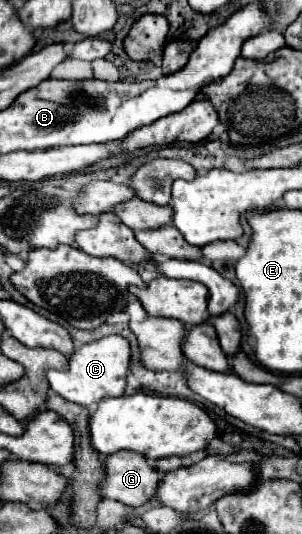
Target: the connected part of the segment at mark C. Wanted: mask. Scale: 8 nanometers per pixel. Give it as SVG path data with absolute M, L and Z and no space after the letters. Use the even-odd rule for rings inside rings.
M110 335L92 343L86 343L76 349L70 357L68 371L50 369L46 373L50 389L62 395L64 399L78 403L82 407L98 405L106 397L124 397L126 395L126 375L130 371L130 343L120 335Z

